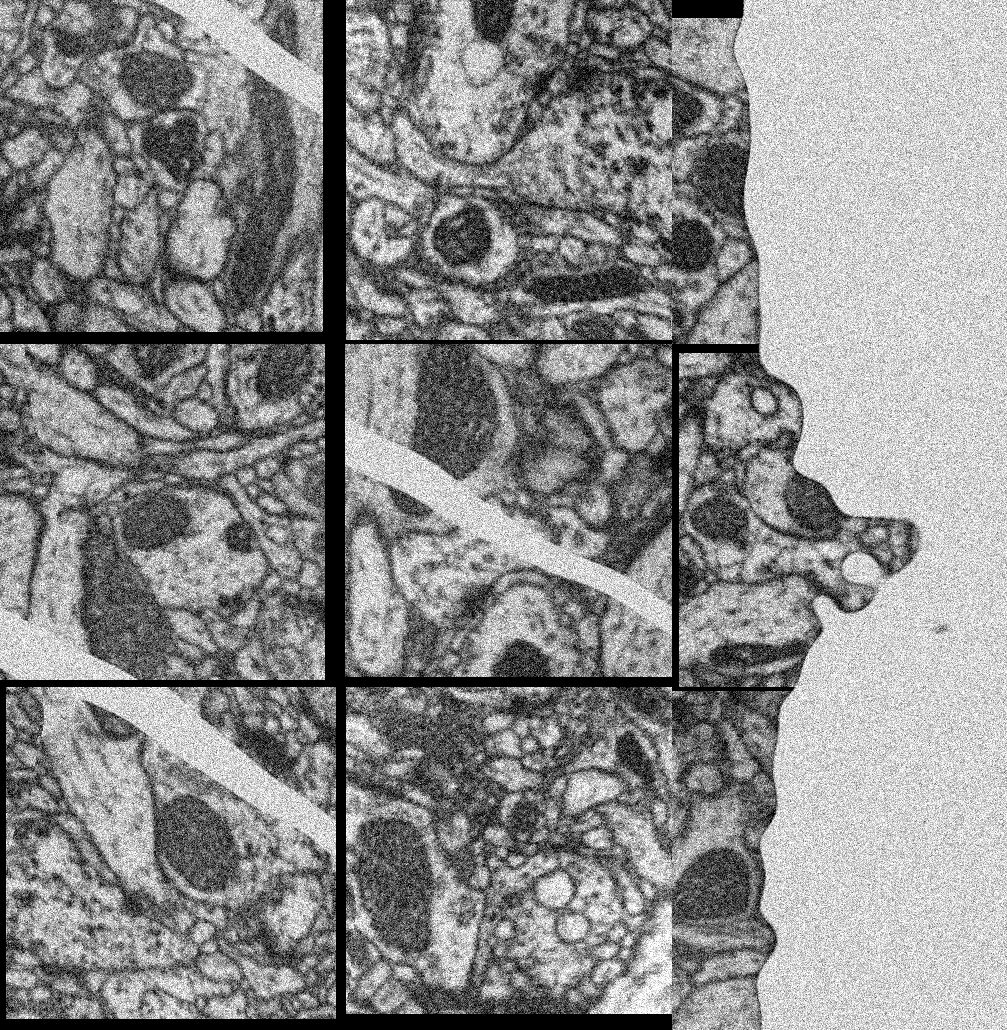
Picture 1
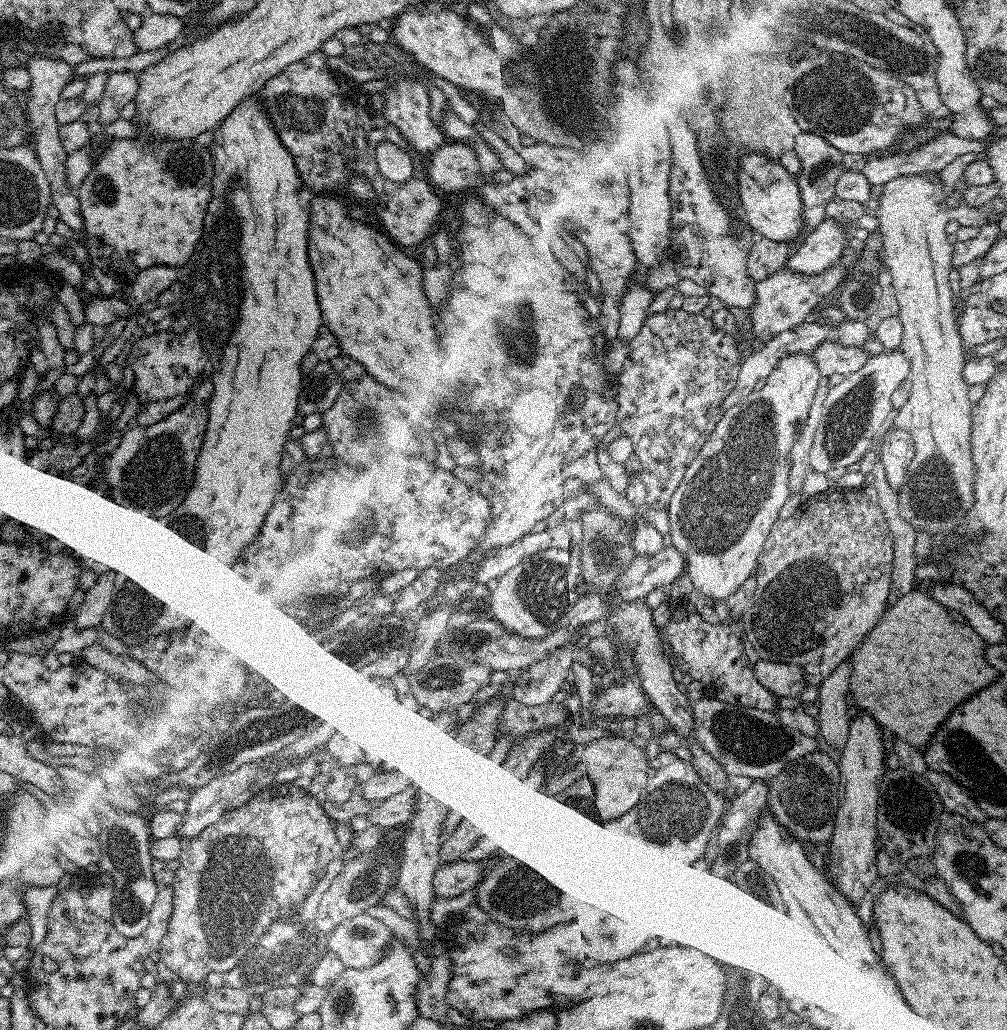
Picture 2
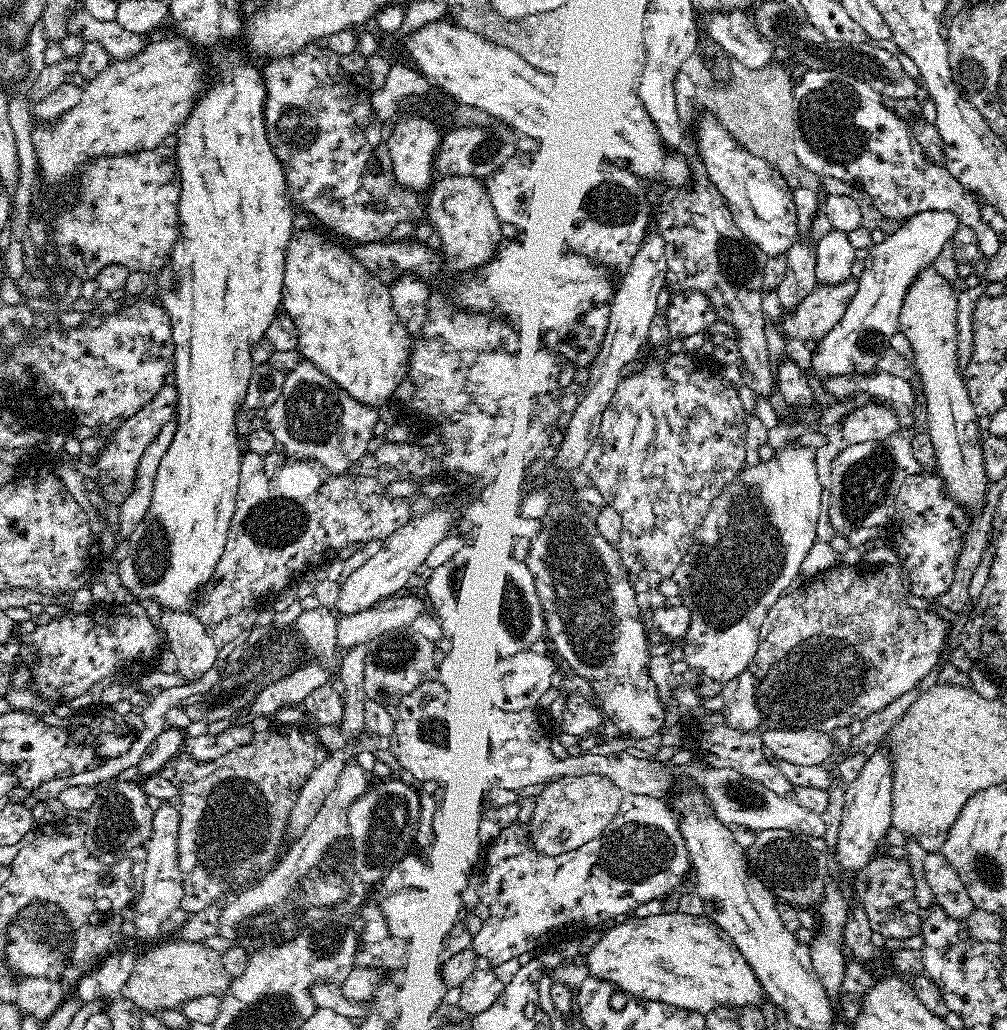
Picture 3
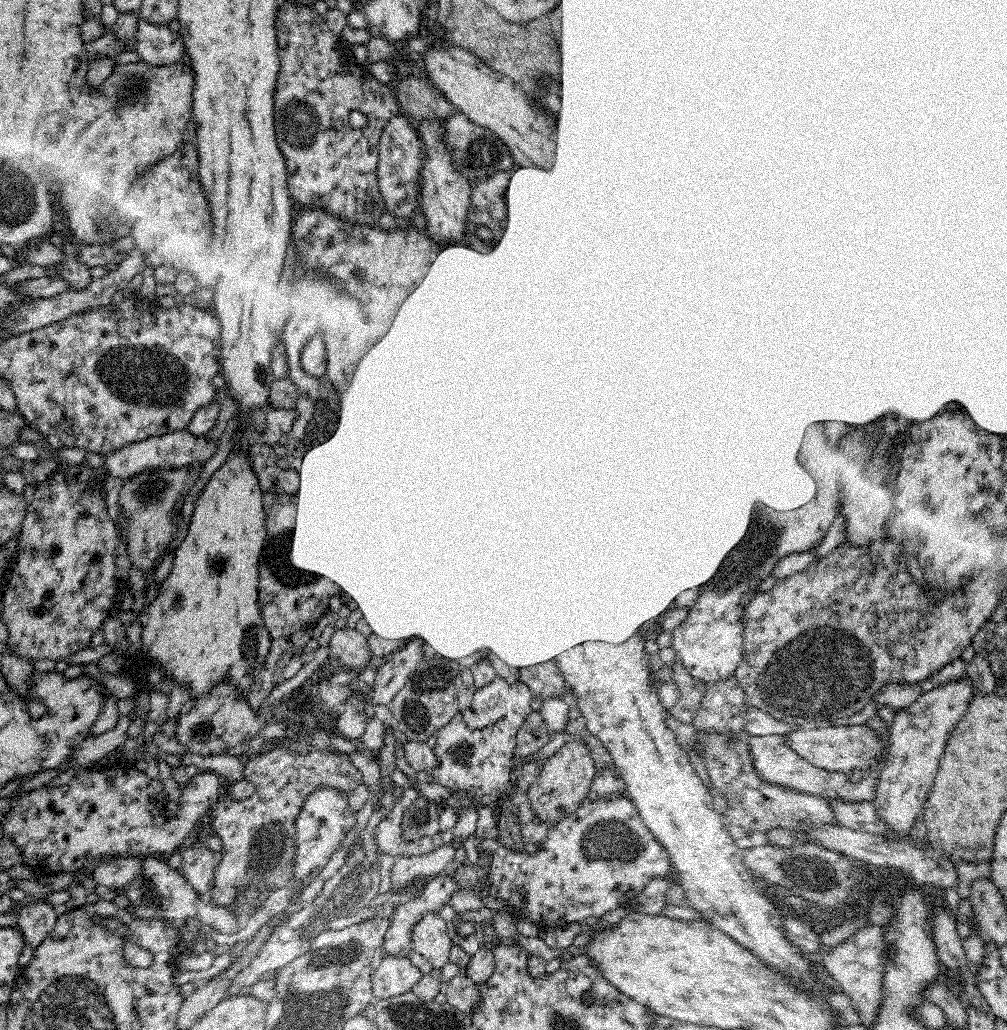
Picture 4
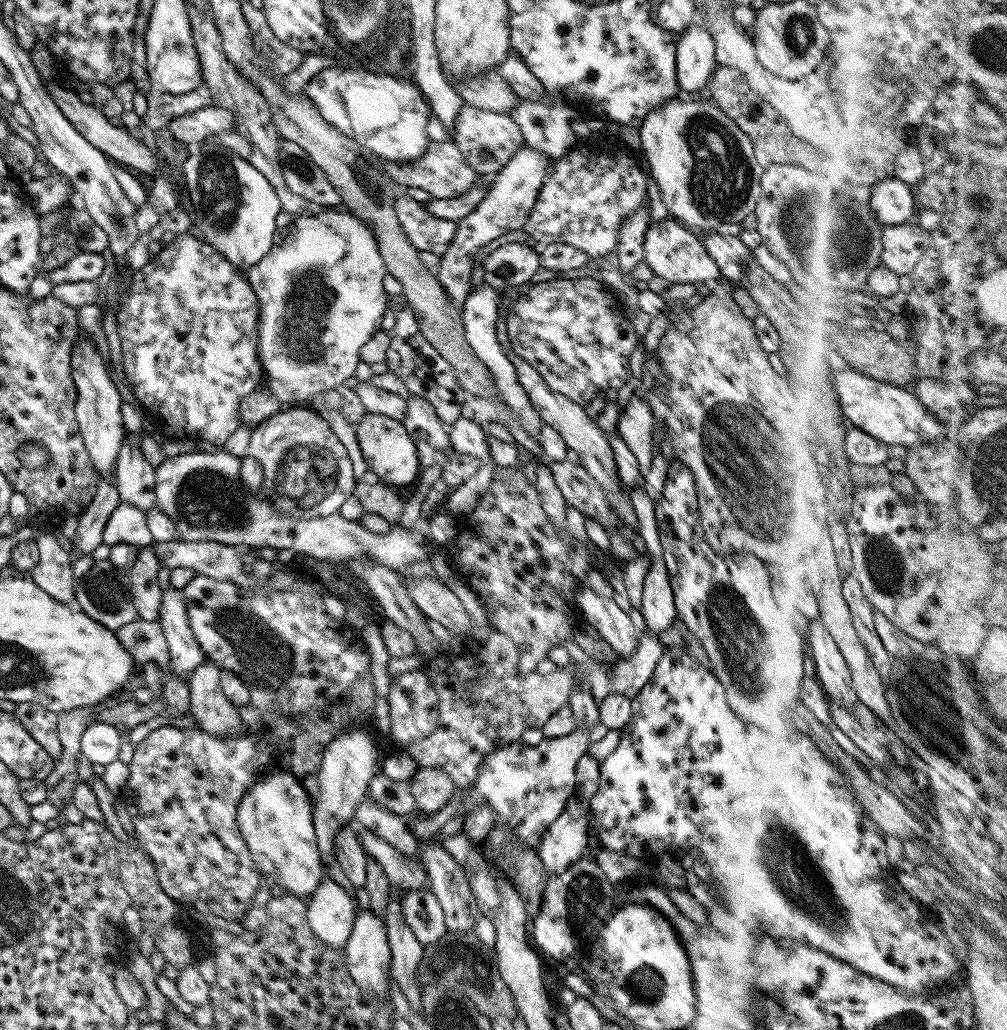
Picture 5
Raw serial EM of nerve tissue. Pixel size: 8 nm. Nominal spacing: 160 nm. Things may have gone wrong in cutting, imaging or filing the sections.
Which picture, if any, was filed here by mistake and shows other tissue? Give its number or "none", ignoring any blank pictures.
5

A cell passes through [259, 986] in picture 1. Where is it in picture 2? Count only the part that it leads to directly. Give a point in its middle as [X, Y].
[98, 600]

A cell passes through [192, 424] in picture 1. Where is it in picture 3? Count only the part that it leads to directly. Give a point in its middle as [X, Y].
[137, 16]

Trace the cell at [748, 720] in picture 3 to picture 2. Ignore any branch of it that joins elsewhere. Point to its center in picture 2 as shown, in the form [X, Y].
[741, 605]

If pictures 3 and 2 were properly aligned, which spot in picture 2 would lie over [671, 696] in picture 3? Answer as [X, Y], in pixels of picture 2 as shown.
[680, 636]

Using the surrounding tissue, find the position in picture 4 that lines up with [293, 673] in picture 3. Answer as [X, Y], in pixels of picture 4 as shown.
[328, 709]

